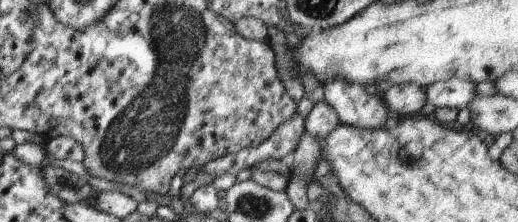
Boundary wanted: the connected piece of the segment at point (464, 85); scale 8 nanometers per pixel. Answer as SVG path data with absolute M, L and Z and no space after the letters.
M452 77L444 81L435 82L425 87L425 102L435 108L452 108L459 111L476 95L475 84L469 80Z

